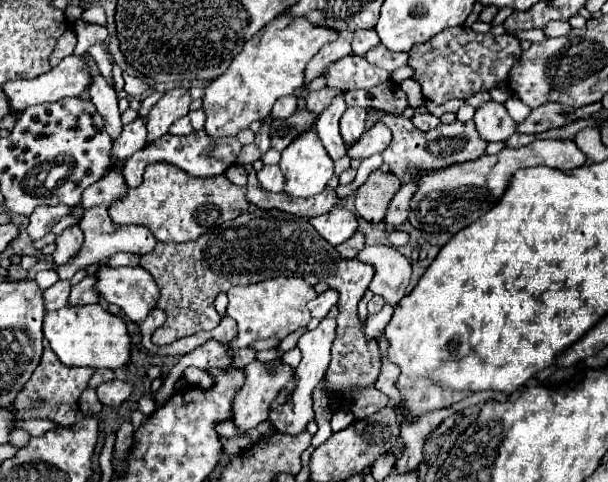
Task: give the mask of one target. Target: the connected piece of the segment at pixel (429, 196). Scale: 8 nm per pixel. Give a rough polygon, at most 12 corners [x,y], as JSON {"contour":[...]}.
{"contour":[[569,139],[533,141],[423,171],[409,203],[415,229],[457,233],[525,167],[575,169]]}

